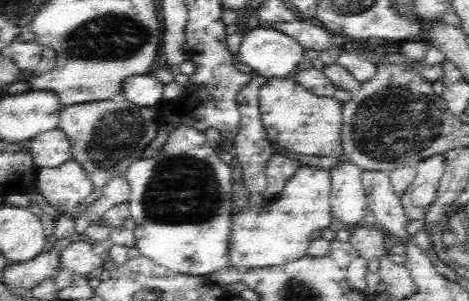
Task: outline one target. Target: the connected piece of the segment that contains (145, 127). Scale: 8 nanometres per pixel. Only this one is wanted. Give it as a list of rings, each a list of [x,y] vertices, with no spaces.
[[[125,96],[64,107],[58,127],[71,143],[71,157],[85,168],[95,184],[95,193],[90,199],[94,201],[111,176],[124,174],[130,163],[140,159],[143,149],[157,135],[157,115],[156,107],[136,105]]]

